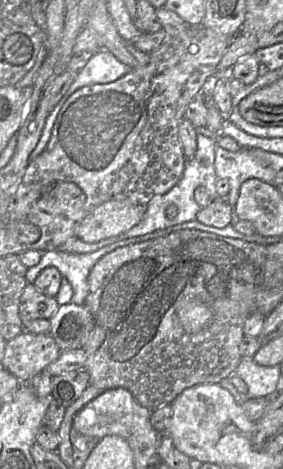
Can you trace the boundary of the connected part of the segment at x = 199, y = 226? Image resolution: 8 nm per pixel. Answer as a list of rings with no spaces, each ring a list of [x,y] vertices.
[[[192,220],[192,221],[184,222],[182,224],[178,224],[178,225],[168,227],[165,229],[156,230],[154,232],[151,232],[151,233],[148,233],[148,234],[145,234],[142,236],[119,240],[113,244],[105,246],[95,252],[92,252],[92,253],[74,254],[74,253],[63,252],[60,250],[50,250],[50,251],[43,252],[40,262],[36,266],[28,268],[24,277],[28,283],[34,284],[35,279],[38,277],[38,275],[40,274],[40,272],[43,269],[53,266],[53,267],[57,268],[60,271],[60,273],[62,274],[62,276],[66,277],[68,279],[68,281],[70,282],[70,284],[72,285],[73,297],[72,297],[71,303],[74,303],[77,305],[82,305],[82,304],[84,304],[85,299],[89,293],[88,276],[90,274],[90,271],[92,270],[92,268],[94,267],[94,265],[97,263],[97,261],[100,258],[113,252],[114,250],[116,250],[119,247],[123,247],[123,246],[127,246],[130,244],[140,243],[140,242],[144,242],[147,240],[155,239],[158,237],[166,236],[172,232],[175,232],[178,230],[183,230],[183,229],[197,229],[197,230],[201,230],[201,231],[205,231],[205,232],[214,233],[214,234],[217,234],[220,236],[241,239],[241,234],[239,234],[240,232],[238,232],[234,228],[233,225],[228,225],[225,228],[217,228],[217,227],[205,225],[197,220]]]

